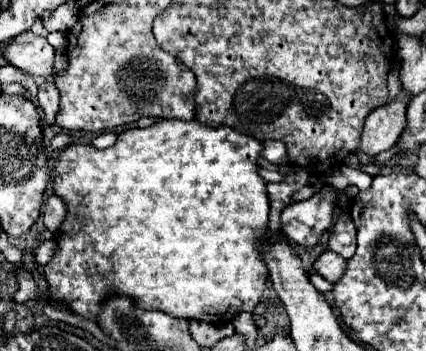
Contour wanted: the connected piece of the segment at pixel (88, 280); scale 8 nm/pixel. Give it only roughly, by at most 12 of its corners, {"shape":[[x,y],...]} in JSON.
{"shape":[[162,119],[52,169],[48,299],[226,325],[268,269],[260,141]]}

